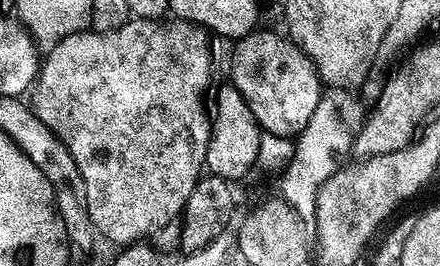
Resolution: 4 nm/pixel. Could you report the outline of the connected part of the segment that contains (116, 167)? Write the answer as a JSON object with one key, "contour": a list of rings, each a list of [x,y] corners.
{"contour":[[[133,17],[126,25],[122,25],[122,29],[110,33],[91,29],[70,33],[70,37],[62,37],[62,41],[58,41],[54,49],[50,49],[39,64],[38,78],[34,83],[35,113],[47,127],[52,128],[52,132],[64,142],[66,149],[70,149],[78,165],[78,173],[84,182],[84,196],[88,202],[88,215],[92,218],[92,226],[101,236],[109,238],[110,241],[119,245],[135,243],[159,231],[168,222],[177,221],[196,183],[205,174],[204,158],[208,148],[208,138],[212,132],[210,111],[209,108],[208,111],[204,108],[204,94],[207,93],[208,86],[210,86],[209,91],[213,86],[212,47],[208,44],[208,39],[210,40],[209,32],[199,27],[197,23],[188,23],[184,19],[168,17],[163,21],[157,21]]]}

